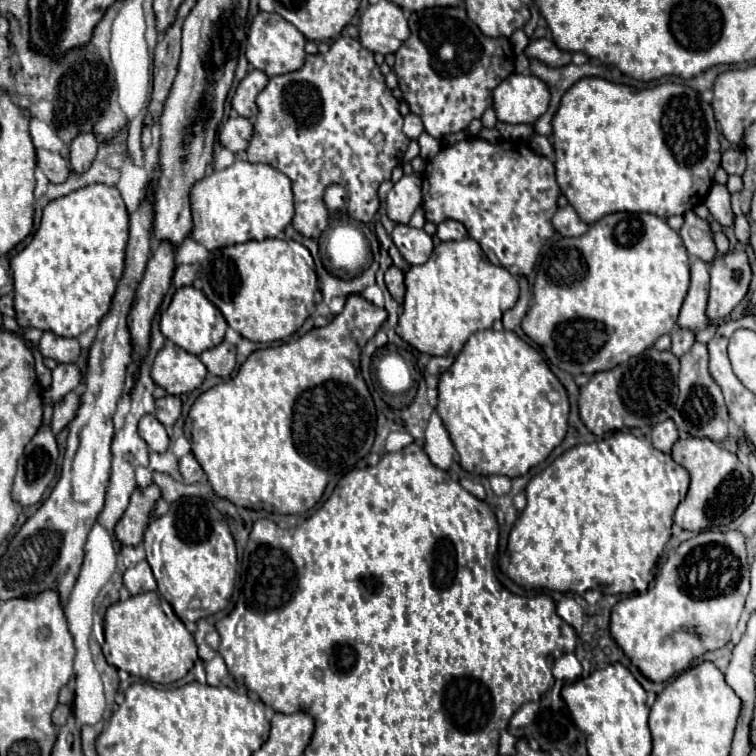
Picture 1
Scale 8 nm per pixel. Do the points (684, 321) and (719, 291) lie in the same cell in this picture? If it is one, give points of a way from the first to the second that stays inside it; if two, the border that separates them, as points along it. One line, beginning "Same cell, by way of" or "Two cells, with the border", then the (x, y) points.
Two cells, with the border (708, 265), (710, 282), (706, 315), (714, 323)

